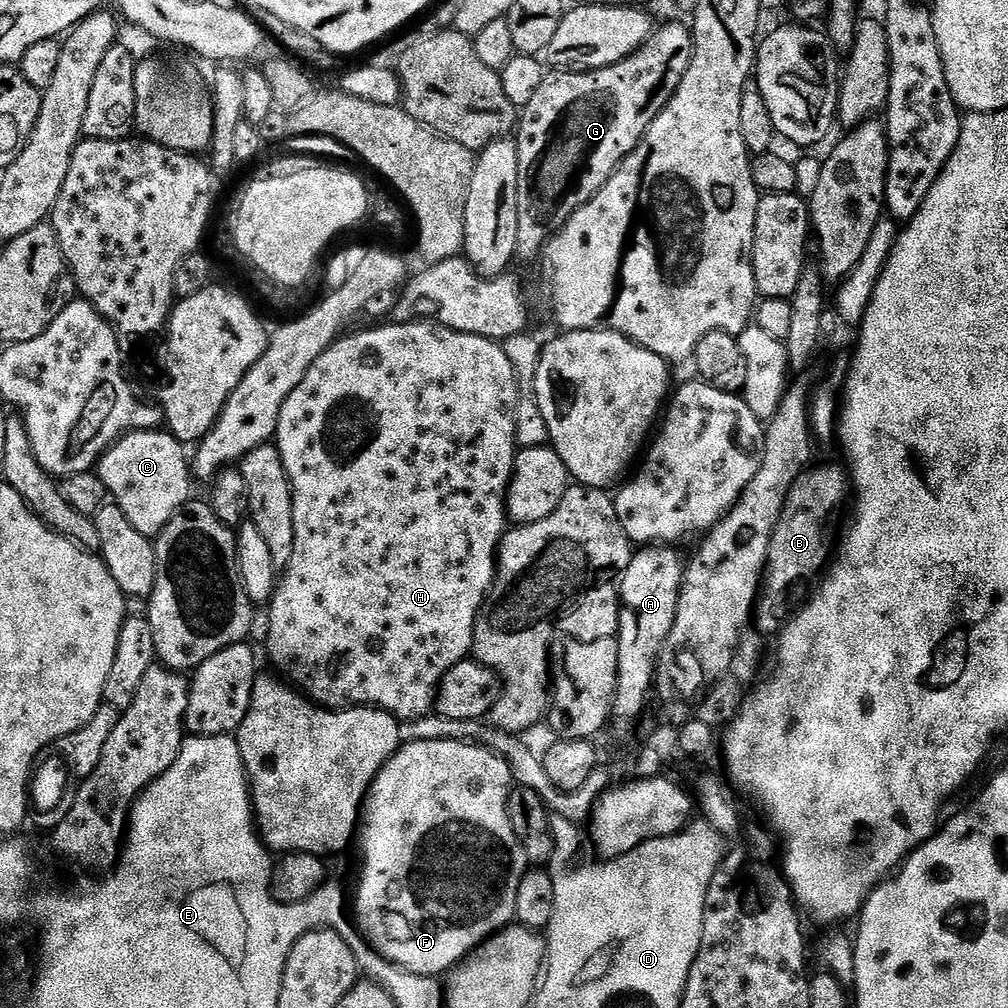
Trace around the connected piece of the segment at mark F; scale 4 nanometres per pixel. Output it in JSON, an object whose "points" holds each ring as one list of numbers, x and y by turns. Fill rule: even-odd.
{"points":[[431,740,430,742,401,744,400,749,382,766,382,770,374,777,371,786,368,788,368,795,364,798,364,807,360,813,360,822,358,825,358,844,360,840,360,877,356,880,356,904,354,900,354,923,356,927,360,929,360,935,368,941,368,945,370,945,382,959,387,960,389,964,396,964,399,968,405,968,407,972,413,972,419,976,440,978,451,972,461,960,465,960,467,956,472,955,476,947,478,947,483,940,488,940,495,932,502,931,503,928,509,927,509,925,515,921,516,911,514,910,514,902,518,899,518,882,526,871,526,861,524,852,520,849,518,838,514,834,514,826,510,826,508,794,512,791,513,787,514,781,510,766,500,755,496,752,491,752,489,748,484,748,480,744,467,744,464,740]]}

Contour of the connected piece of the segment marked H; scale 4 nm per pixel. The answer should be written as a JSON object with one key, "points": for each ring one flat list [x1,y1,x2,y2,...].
{"points":[[387,322,381,328,368,328,365,332,356,332,353,336,349,334,341,335,335,344,323,352,312,363,306,378,286,398,282,406,282,414,278,418,274,443,280,452,280,457,284,463,284,469,288,475,288,481,292,487,292,514,294,516,294,554,290,554,288,567,283,569,276,585,276,591,272,594,272,599,267,605,268,611,268,656,272,659,272,664,277,668,275,671,289,685,295,686,307,699,323,706,329,710,343,710,353,706,371,706,381,708,383,712,389,712,397,720,413,720,419,716,429,715,433,711,436,703,436,689,440,686,440,680,458,662,469,659,472,651,472,639,474,638,474,622,476,615,480,613,480,608,484,600,488,597,488,591,492,585,492,579,496,576,496,554,500,546,500,539,506,531,506,509,504,498,508,494,508,483,512,481,512,469,516,466,516,453,518,445,516,442,516,403,520,397,520,387,514,374,514,366,510,366,510,358,506,358,503,343,495,340,487,340,474,334,462,334,449,328,442,327,441,324,431,322,413,322,410,324,397,324]]}

